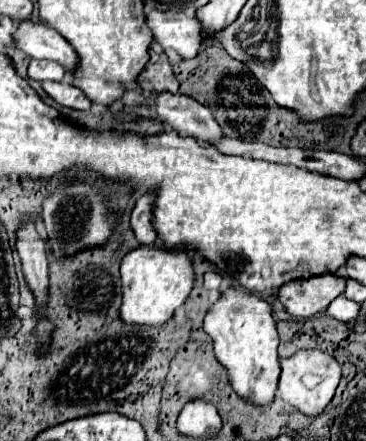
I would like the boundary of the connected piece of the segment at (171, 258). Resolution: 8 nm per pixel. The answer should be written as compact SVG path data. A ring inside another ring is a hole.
M139 246L121 260L121 284L121 320L137 326L161 326L187 300L193 288L191 258L185 252L165 252L153 246Z

